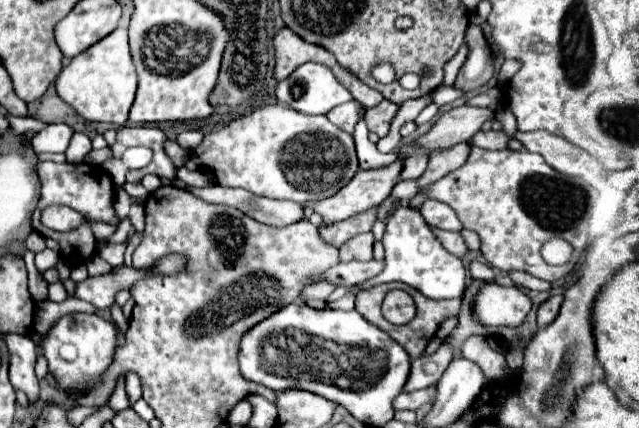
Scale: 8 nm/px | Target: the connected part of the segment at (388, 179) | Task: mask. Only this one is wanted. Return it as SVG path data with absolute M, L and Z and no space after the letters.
M398 154L398 158L388 166L372 168L372 170L358 170L358 174L342 190L338 190L338 194L334 194L330 198L324 198L324 200L318 200L318 202L310 202L308 206L312 206L318 214L322 214L324 224L346 220L346 218L358 214L358 212L364 212L364 210L368 210L372 206L378 206L382 200L386 200L388 194L392 192L392 188L398 182L402 166L404 166L404 156Z

